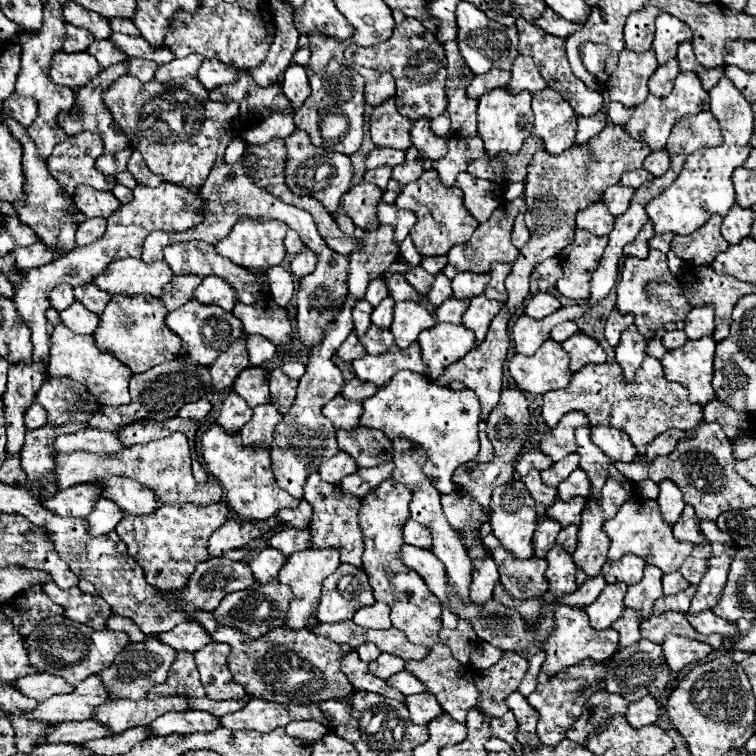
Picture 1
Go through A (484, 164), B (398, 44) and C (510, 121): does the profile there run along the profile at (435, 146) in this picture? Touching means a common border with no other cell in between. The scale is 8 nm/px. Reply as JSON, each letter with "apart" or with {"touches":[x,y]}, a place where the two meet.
{"A":"apart","B":{"touches":[422,117]},"C":"apart"}

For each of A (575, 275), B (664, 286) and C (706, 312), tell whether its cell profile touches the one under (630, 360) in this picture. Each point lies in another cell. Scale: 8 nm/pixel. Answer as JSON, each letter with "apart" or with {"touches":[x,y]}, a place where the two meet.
{"A":"apart","B":{"touches":[639,332]},"C":"apart"}

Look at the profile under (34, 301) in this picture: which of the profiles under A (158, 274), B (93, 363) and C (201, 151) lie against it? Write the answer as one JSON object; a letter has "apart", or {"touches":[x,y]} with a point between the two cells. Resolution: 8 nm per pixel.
{"A":{"touches":[111,261]},"B":{"touches":[51,334]},"C":{"touches":[180,185]}}

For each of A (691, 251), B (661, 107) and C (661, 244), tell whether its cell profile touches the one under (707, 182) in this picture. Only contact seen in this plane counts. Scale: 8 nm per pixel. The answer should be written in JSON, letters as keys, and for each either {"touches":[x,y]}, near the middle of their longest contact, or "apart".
{"A":{"touches":[700,227]},"B":{"touches":[709,100]},"C":{"touches":[666,232]}}

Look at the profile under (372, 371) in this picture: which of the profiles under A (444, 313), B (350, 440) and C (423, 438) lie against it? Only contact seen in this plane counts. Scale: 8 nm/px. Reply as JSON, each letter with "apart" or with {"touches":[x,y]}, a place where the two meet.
{"A":"apart","B":"apart","C":{"touches":[399,371]}}

